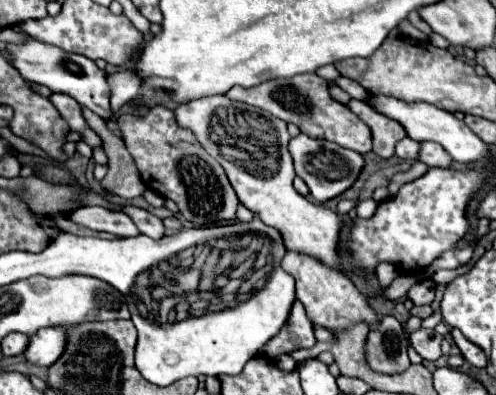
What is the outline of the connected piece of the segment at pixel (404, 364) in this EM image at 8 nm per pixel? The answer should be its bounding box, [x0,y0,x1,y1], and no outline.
[364,315,410,373]

